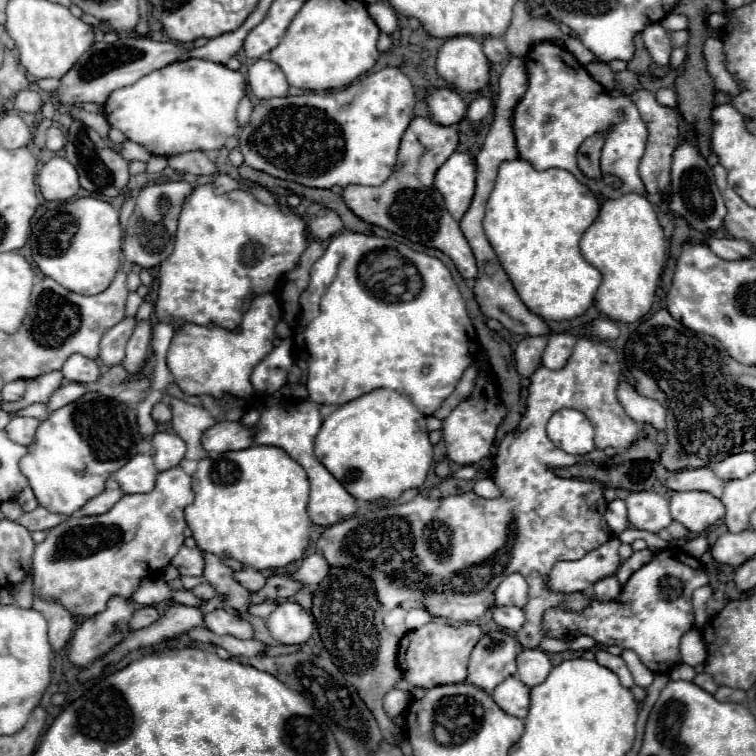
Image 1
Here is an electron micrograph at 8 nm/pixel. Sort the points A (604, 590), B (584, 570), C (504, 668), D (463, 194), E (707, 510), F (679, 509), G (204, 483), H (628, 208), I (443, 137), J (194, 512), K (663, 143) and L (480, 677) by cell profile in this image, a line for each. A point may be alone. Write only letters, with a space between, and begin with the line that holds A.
A
B
C L
D
E F
G J
H
I
K

